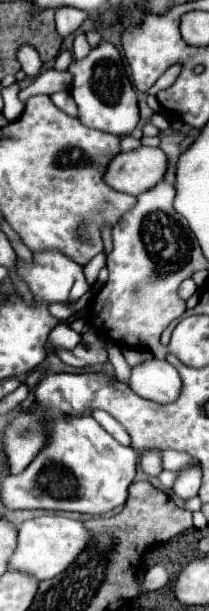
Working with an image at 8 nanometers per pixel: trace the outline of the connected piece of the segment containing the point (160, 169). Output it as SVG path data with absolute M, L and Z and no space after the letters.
M141 146L133 152L121 152L107 168L105 182L119 192L137 196L151 190L167 172L167 156L159 148Z

